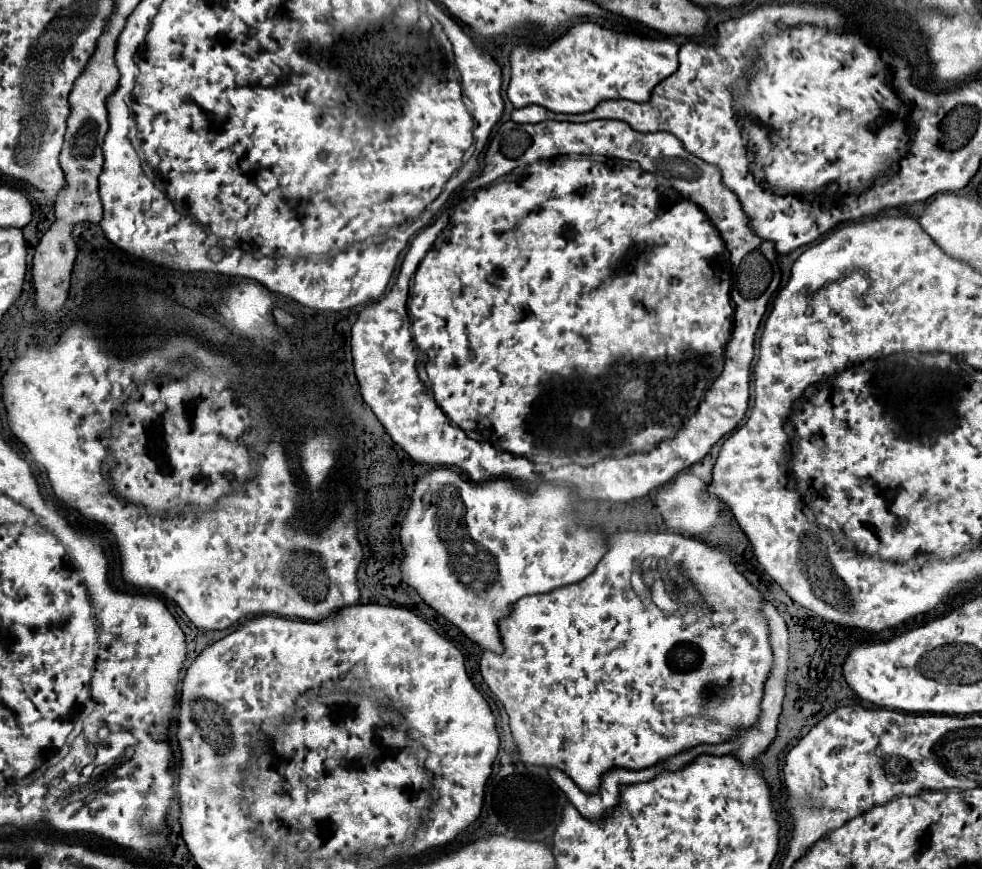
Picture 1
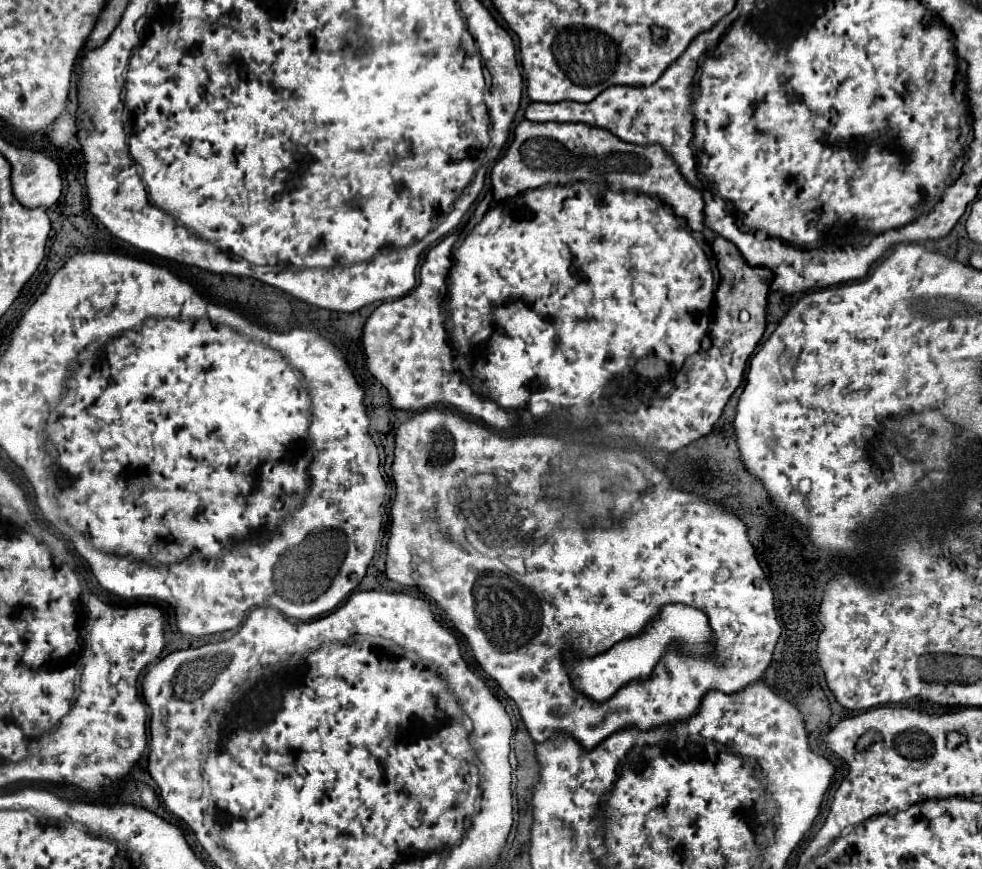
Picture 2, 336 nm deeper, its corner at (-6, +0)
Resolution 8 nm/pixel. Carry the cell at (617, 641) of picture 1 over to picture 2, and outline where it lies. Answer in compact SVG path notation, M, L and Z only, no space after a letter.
M666 605L662 607L660 615L644 629L638 637L626 639L616 643L610 651L600 653L596 657L578 657L574 653L566 653L566 659L570 663L570 677L578 691L588 695L590 699L602 703L608 697L612 697L622 685L626 685L632 679L646 679L654 671L654 663L662 657L662 653L672 645L680 643L680 651L686 653L698 653L706 655L712 653L712 629L708 625L708 617L694 607L686 605Z

